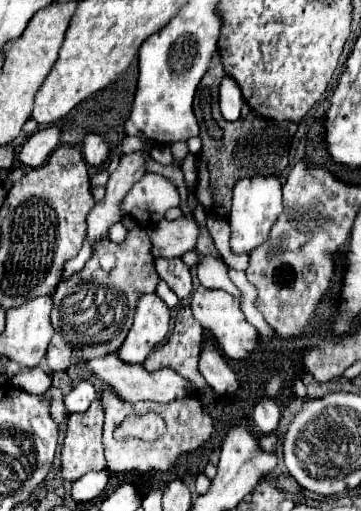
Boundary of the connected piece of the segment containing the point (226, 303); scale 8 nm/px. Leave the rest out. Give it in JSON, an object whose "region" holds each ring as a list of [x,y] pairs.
{"region":[[[200,286],[198,290],[192,292],[190,308],[194,312],[194,318],[198,318],[198,322],[202,324],[202,328],[210,330],[216,336],[222,352],[228,358],[242,360],[242,358],[246,358],[256,348],[258,332],[250,322],[246,322],[242,310],[240,310],[240,304],[238,304],[238,300],[232,294],[228,294],[224,290],[210,290],[210,288]]]}

